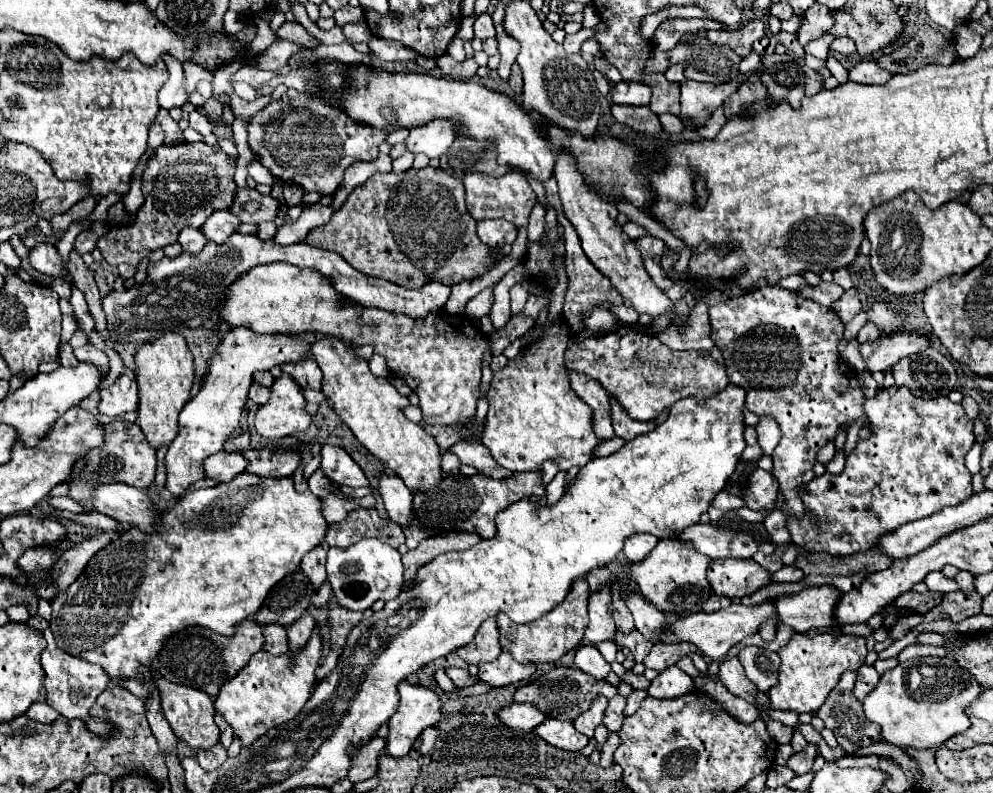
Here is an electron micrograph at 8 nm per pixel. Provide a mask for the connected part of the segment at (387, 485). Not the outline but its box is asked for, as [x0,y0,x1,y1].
[379,470,413,526]

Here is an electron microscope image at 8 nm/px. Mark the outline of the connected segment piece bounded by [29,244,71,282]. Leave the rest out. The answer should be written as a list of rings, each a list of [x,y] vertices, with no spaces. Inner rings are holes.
[[[37,244],[29,254],[29,262],[41,274],[47,274],[47,276],[53,276],[53,278],[63,278],[63,280],[71,282],[71,274],[63,268],[63,258],[59,256],[57,248],[51,246],[51,244],[49,246]]]

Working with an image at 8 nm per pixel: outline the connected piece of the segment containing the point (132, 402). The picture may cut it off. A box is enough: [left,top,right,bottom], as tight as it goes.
[99,370,137,416]

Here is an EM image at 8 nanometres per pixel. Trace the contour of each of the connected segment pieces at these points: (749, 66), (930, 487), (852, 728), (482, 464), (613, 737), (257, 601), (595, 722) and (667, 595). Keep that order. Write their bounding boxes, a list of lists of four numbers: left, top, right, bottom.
[[739,52,761,78],[789,386,975,558],[817,672,881,754],[449,442,509,478],[599,734,621,768],[51,472,329,682],[573,698,607,738],[625,538,711,616]]

